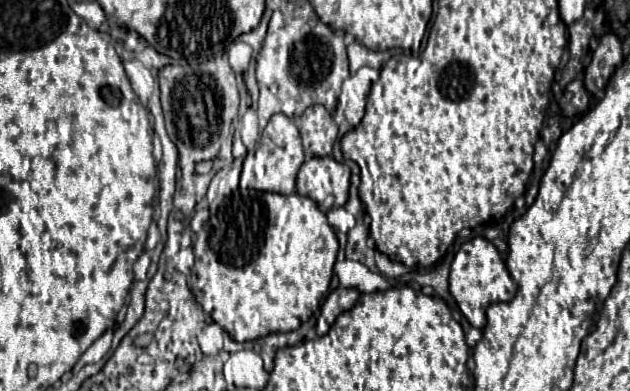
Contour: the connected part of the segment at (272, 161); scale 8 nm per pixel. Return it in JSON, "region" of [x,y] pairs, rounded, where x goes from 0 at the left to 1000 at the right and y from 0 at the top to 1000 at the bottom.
{"region":[[[448,289],[432,294],[425,309],[410,371],[392,394],[384,422],[381,445],[379,481],[403,483],[408,488],[422,488],[448,494],[448,499],[463,499],[470,488],[470,442],[476,422],[483,414],[483,386],[473,325],[460,299],[451,299]]]}

